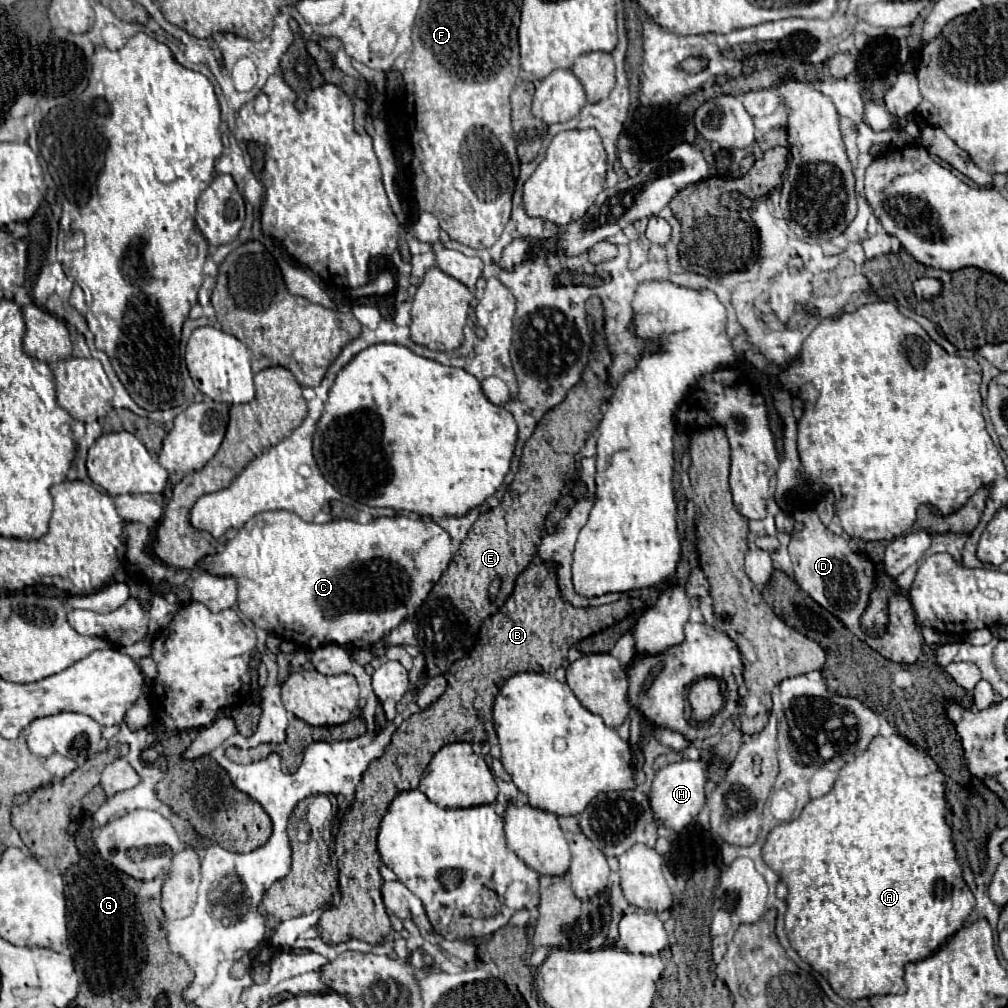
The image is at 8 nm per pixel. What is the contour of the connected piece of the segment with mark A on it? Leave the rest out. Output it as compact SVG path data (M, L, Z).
M899 735L891 737L875 737L867 751L863 751L859 757L855 757L853 763L845 765L839 771L839 777L833 785L833 789L819 797L811 799L803 813L787 823L777 825L765 845L763 845L763 859L765 863L779 873L783 883L789 889L787 895L787 913L785 913L785 933L791 941L791 947L799 953L799 957L809 963L817 973L821 973L831 989L843 997L843 999L863 999L871 995L889 995L889 993L905 993L905 981L903 981L903 967L907 963L921 961L935 953L953 933L957 933L969 913L975 909L975 897L969 891L967 883L963 881L961 867L955 857L955 847L951 841L951 827L947 825L947 801L945 801L945 775L937 767L937 763L927 755L921 753L917 747L913 747L909 741L905 741Z

